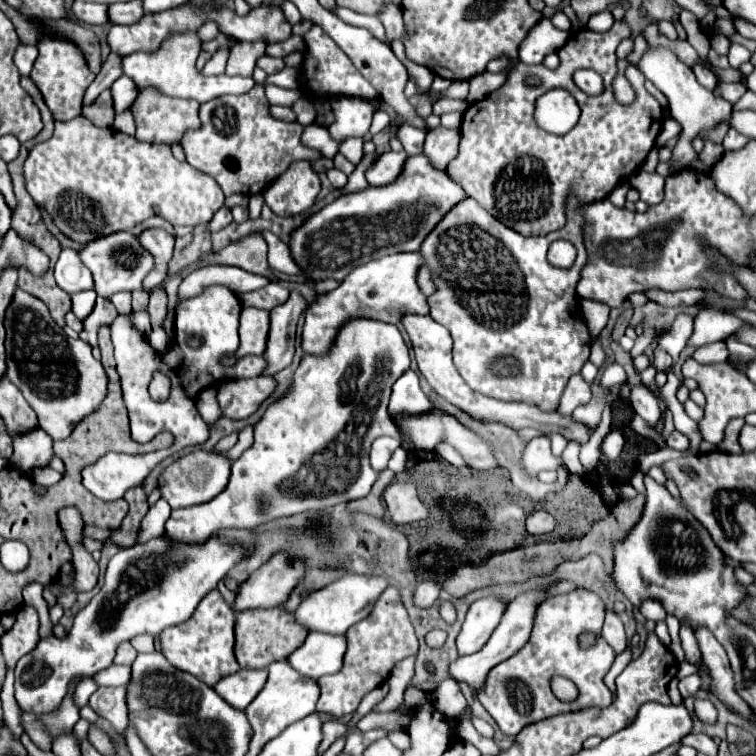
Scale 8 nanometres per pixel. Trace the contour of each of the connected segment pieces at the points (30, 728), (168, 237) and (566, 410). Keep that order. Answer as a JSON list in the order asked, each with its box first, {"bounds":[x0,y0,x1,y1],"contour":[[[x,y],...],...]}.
[{"bounds":[23,713,51,749],"contour":[[[23,713],[23,727],[25,733],[31,737],[31,741],[41,749],[51,749],[51,737],[45,733],[43,725],[37,721],[37,715]]]},{"bounds":[139,227,175,291],"contour":[[[153,227],[153,229],[145,229],[139,235],[141,245],[153,253],[155,257],[155,269],[145,277],[145,291],[151,291],[155,285],[159,285],[165,275],[167,275],[167,263],[173,255],[173,245],[175,245],[175,235],[167,233],[165,229]]]},{"bounds":[557,375,591,415],"contour":[[[573,375],[573,377],[569,379],[563,395],[561,395],[557,413],[561,413],[561,415],[571,415],[575,407],[589,403],[589,399],[591,399],[591,389],[589,389],[589,385],[581,379],[581,375]]]}]

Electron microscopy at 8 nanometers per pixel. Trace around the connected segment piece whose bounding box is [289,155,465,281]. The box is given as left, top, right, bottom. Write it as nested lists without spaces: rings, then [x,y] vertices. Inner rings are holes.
[[[425,155],[409,157],[395,183],[341,195],[321,211],[307,215],[305,221],[291,231],[291,257],[311,281],[341,281],[355,267],[379,259],[381,255],[419,251],[425,235],[461,199],[465,199],[461,185],[453,183],[445,171],[433,169]]]

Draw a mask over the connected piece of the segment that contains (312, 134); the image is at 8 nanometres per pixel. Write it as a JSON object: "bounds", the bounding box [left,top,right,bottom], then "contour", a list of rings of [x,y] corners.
{"bounds":[301,125,337,157],"contour":[[[307,125],[305,127],[305,133],[301,137],[301,141],[307,145],[307,147],[313,147],[313,149],[319,149],[323,153],[323,157],[333,157],[337,153],[337,143],[331,139],[329,131],[325,127],[319,127],[319,125]]]}

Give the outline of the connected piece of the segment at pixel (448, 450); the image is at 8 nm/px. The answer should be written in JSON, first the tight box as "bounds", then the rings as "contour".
{"bounds":[435,443,467,467],"contour":[[[439,443],[437,447],[435,447],[435,453],[439,453],[445,461],[449,461],[451,465],[455,465],[455,467],[465,467],[467,463],[461,459],[461,455],[451,447],[451,445],[447,445],[447,443]]]}

